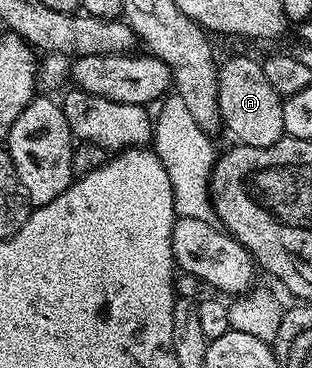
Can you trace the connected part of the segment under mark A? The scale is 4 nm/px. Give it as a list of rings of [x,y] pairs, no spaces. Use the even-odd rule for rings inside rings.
[[[231,57],[219,65],[217,107],[224,130],[235,136],[234,140],[249,147],[269,147],[285,135],[283,131],[284,98],[273,91],[265,80],[265,71],[258,60],[251,57]]]

